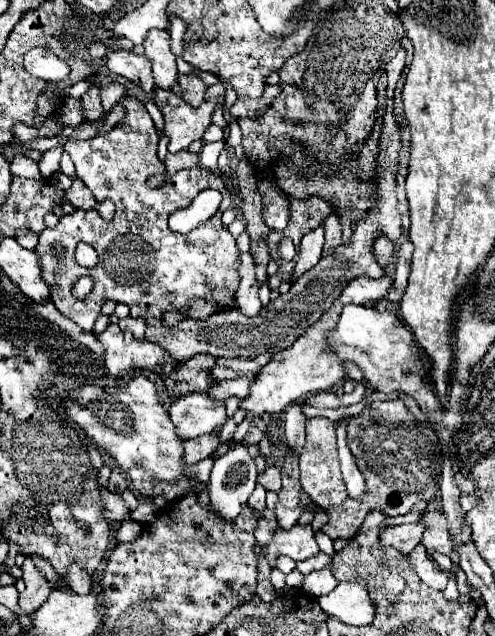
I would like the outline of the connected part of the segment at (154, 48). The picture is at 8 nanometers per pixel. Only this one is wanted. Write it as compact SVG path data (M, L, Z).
M150 30L144 40L146 58L154 64L154 80L160 88L170 88L176 78L176 56L170 50L170 34L166 30Z

